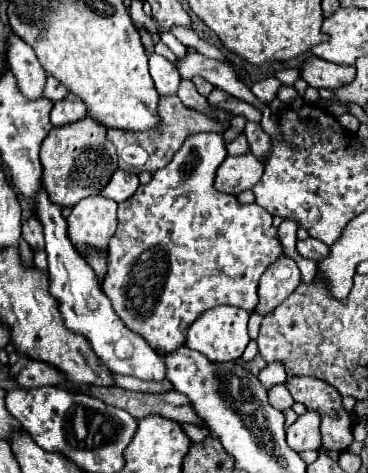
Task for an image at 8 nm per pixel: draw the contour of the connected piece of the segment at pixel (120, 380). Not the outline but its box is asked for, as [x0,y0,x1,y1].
[112,373,172,391]

